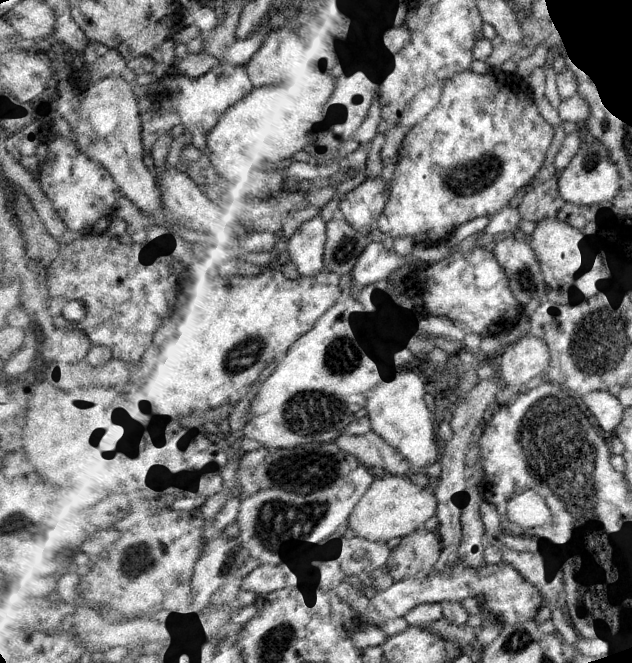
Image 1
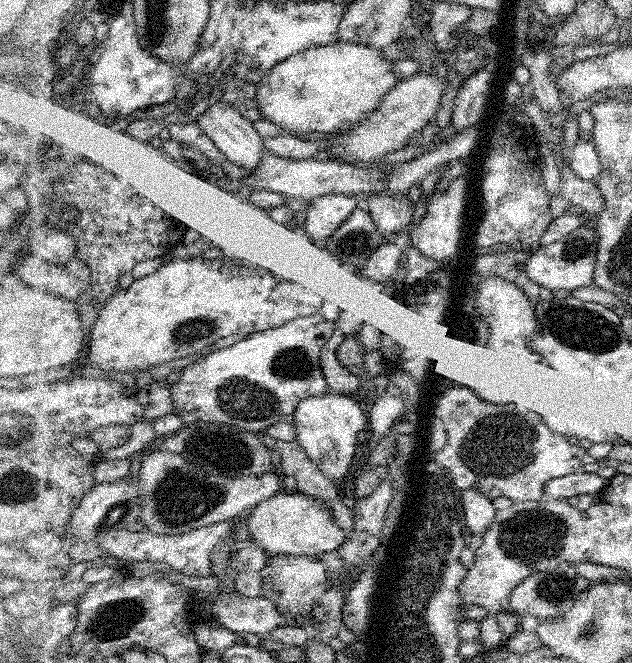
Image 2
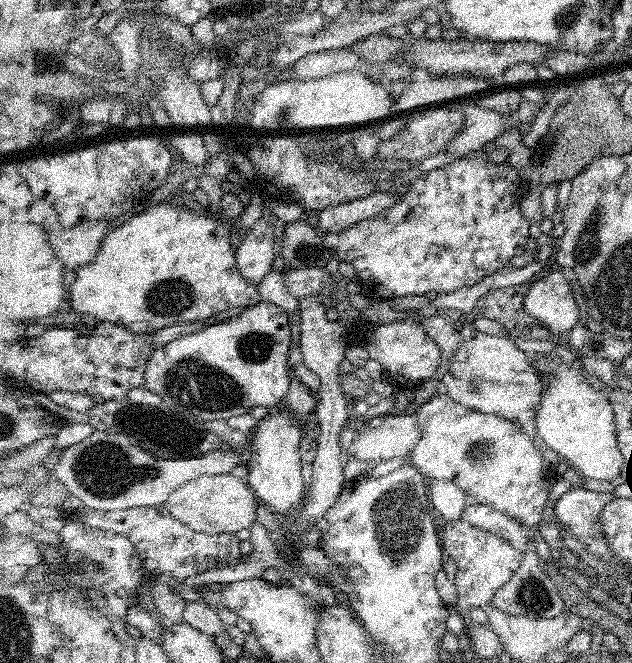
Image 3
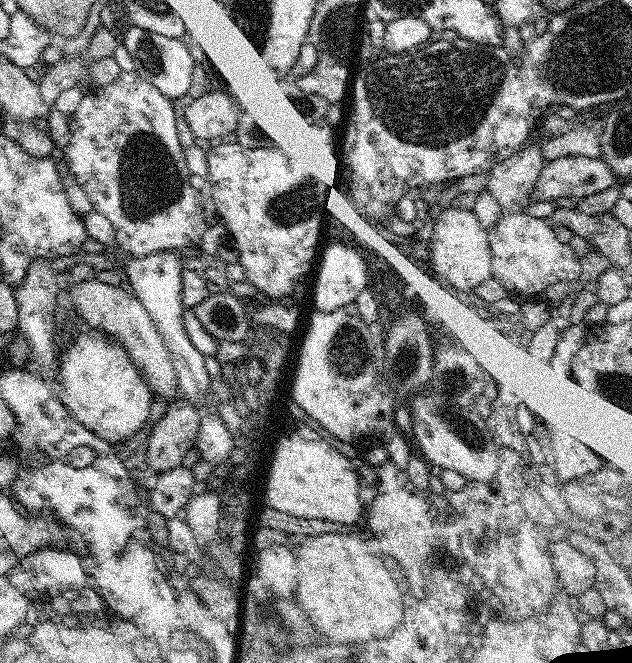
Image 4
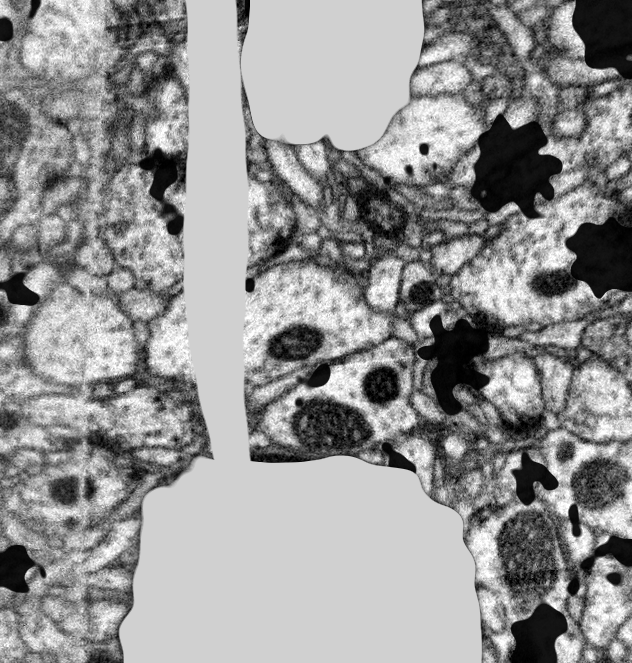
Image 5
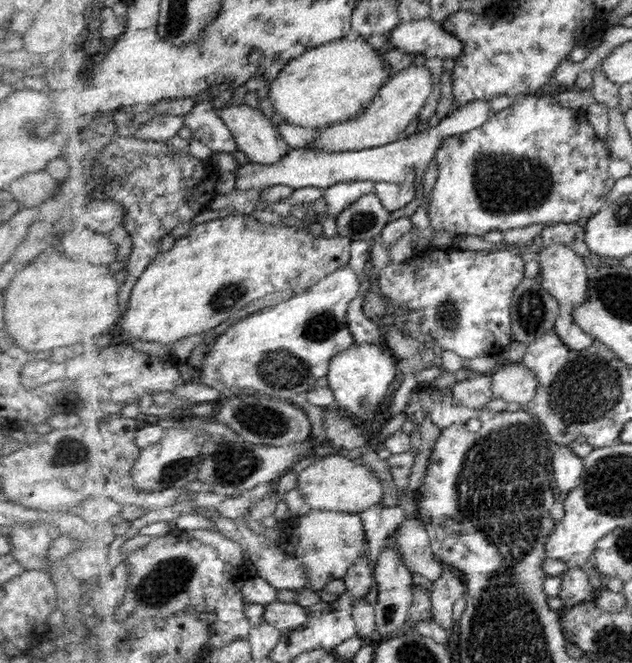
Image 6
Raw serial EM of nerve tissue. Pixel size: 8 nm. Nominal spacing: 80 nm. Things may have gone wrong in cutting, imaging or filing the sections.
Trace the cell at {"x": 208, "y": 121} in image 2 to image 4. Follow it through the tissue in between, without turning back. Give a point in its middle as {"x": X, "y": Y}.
{"x": 172, "y": 437}

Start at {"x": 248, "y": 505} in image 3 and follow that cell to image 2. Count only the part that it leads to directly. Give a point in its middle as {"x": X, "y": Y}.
{"x": 294, "y": 524}

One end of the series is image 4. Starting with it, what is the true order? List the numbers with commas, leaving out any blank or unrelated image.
4, 6, 2, 1, 5, 3

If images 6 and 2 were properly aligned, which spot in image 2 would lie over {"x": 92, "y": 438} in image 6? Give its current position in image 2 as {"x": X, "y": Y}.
{"x": 40, "y": 474}

